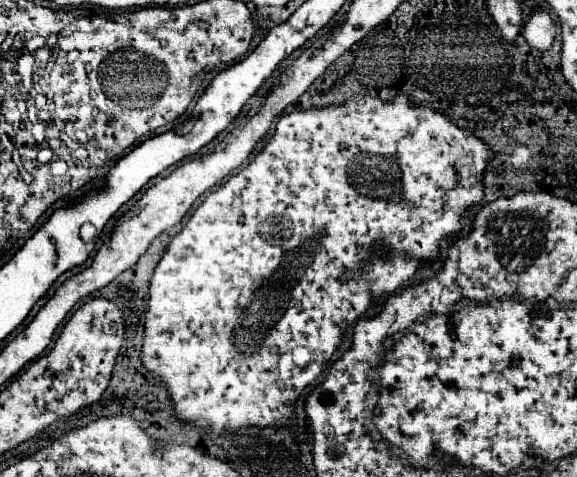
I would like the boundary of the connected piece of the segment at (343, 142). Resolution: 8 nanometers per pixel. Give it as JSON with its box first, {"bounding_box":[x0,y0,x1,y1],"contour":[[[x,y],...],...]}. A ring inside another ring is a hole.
{"bounding_box":[141,94,491,436],"contour":[[[399,94],[391,102],[381,102],[373,96],[357,96],[349,98],[343,106],[301,110],[281,116],[275,126],[275,132],[265,140],[253,162],[249,162],[243,170],[229,178],[219,190],[211,192],[205,202],[193,212],[185,228],[171,240],[151,278],[149,310],[145,314],[145,342],[141,350],[143,366],[167,384],[167,390],[175,404],[175,416],[187,422],[195,422],[211,436],[217,436],[225,428],[237,430],[243,426],[293,426],[293,402],[299,398],[303,388],[309,386],[325,370],[325,364],[331,360],[345,330],[365,314],[371,304],[371,298],[395,292],[399,286],[413,278],[421,262],[437,258],[439,240],[459,232],[461,212],[483,198],[481,178],[489,158],[491,150],[483,140],[457,128],[439,112],[413,106],[405,94]],[[377,242],[387,242],[393,248],[395,256],[389,260],[375,258],[371,264],[365,264],[365,260],[373,252],[371,248]],[[345,272],[357,274],[353,278],[361,282],[361,298],[353,294],[357,282],[349,282],[349,286],[347,282],[341,282],[341,276]]]}

